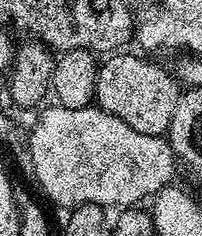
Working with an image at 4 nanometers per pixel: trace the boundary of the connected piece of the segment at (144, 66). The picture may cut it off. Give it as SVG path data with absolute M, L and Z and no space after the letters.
M118 51L101 62L95 85L95 104L115 118L122 119L134 131L163 136L173 121L173 111L182 92L179 81L162 66L128 52Z

